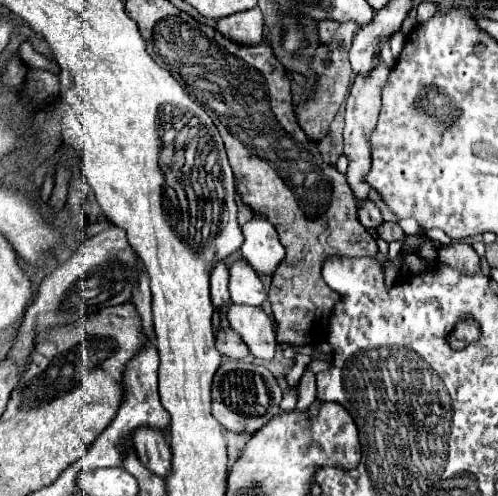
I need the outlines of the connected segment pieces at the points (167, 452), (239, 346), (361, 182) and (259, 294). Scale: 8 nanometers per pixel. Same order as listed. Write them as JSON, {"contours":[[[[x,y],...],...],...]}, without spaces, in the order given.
{"contours":[[[[142,428],[140,432],[136,432],[134,448],[142,466],[148,468],[152,474],[164,480],[172,474],[172,450],[162,432],[156,432],[154,428]]],[[[232,328],[218,330],[216,348],[220,350],[220,354],[224,354],[224,356],[228,356],[232,360],[242,360],[242,358],[246,358],[250,354],[244,340]]],[[[378,56],[378,64],[370,70],[368,76],[356,76],[348,102],[346,102],[346,126],[344,126],[344,154],[348,156],[348,172],[346,172],[346,180],[352,188],[354,200],[356,204],[364,202],[368,198],[370,186],[366,182],[366,176],[370,172],[370,136],[376,128],[376,120],[378,120],[378,110],[380,110],[380,94],[384,84],[388,82],[388,74],[390,68],[384,64],[384,60]]],[[[244,260],[234,262],[230,266],[230,296],[234,304],[250,304],[262,306],[268,298],[258,272]]]]}

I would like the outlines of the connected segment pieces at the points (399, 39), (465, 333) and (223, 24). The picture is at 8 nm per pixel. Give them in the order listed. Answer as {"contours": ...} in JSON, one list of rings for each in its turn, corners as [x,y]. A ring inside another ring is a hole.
{"contours":[[[[398,31],[392,35],[390,40],[390,47],[395,61],[398,60],[406,40],[407,37],[401,31]]],[[[474,318],[458,320],[454,330],[448,336],[448,342],[452,342],[454,338],[466,338],[468,342],[476,342],[480,338],[480,324]]],[[[256,6],[252,10],[244,10],[228,18],[220,18],[216,30],[220,30],[220,34],[228,36],[230,40],[236,40],[238,44],[260,44],[262,26],[264,26],[262,12]]]]}

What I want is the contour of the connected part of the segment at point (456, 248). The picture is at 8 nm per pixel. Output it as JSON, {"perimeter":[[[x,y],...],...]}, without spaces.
{"perimeter":[[[452,242],[448,246],[442,246],[438,250],[438,262],[452,266],[464,274],[476,274],[482,272],[480,258],[476,250],[468,242]]]}

